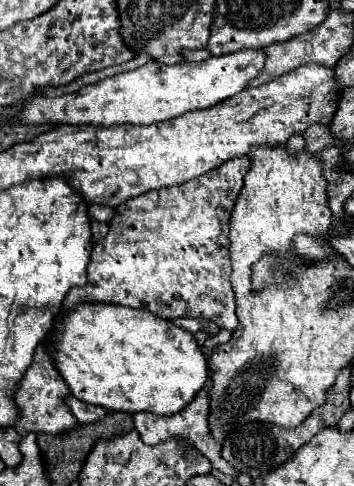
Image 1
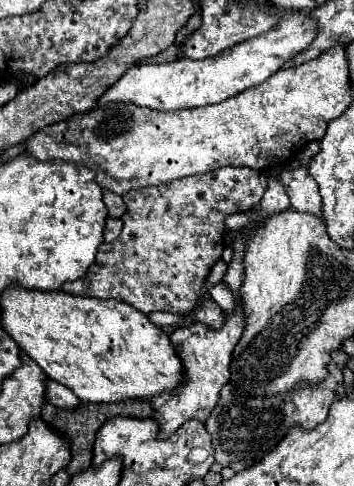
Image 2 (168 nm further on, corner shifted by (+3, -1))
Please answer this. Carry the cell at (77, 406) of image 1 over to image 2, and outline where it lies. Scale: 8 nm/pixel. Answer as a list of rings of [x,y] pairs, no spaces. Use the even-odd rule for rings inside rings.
[[[47,381],[47,399],[49,403],[53,403],[55,407],[61,409],[75,409],[81,405],[81,401],[61,383],[57,381]]]

